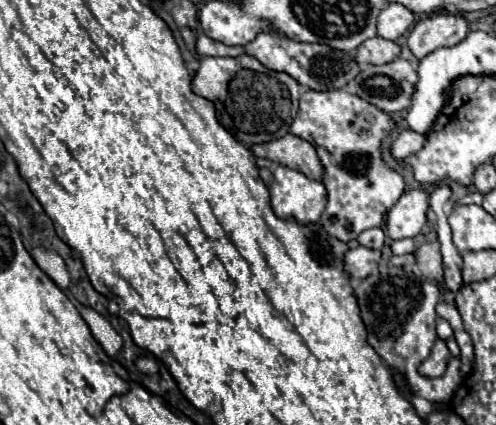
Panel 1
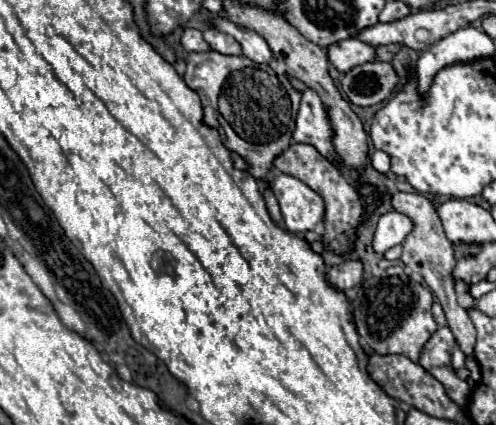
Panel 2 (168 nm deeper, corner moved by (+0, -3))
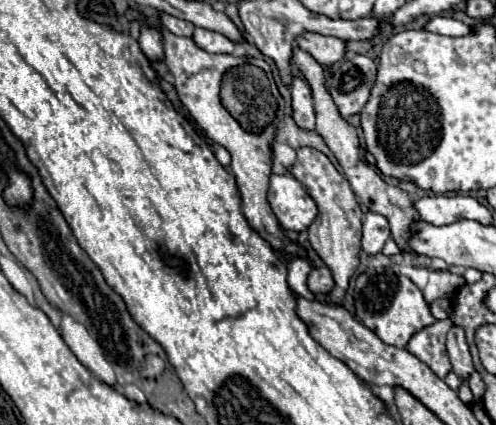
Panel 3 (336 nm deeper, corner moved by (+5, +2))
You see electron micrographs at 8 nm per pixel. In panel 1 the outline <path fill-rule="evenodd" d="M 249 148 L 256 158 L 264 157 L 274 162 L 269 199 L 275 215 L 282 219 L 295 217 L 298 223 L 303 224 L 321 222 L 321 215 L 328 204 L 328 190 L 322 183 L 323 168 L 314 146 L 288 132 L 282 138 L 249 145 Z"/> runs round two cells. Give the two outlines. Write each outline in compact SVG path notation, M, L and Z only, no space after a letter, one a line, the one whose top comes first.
M292 132L273 141L249 145L249 148L256 158L264 157L274 162L274 165L286 165L286 167L304 173L310 179L322 180L323 168L314 146L296 137Z
M277 164L272 169L269 199L277 217L295 217L303 224L319 223L328 204L328 190L322 180L310 179L296 169Z

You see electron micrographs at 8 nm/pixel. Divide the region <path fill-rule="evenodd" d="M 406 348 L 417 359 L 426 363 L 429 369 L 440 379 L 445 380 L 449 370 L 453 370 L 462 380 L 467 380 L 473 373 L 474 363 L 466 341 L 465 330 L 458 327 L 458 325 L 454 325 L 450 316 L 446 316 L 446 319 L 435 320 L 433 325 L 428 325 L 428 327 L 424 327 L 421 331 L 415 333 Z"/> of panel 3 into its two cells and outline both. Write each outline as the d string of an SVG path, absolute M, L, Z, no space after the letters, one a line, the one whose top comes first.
M446 316L446 319L435 320L433 325L428 325L415 333L406 345L407 351L426 363L437 377L444 380L449 370L452 370L446 350L446 335L453 324L450 316Z
M453 324L446 335L446 350L453 372L460 379L467 380L473 373L474 363L466 341L465 330L458 325Z

